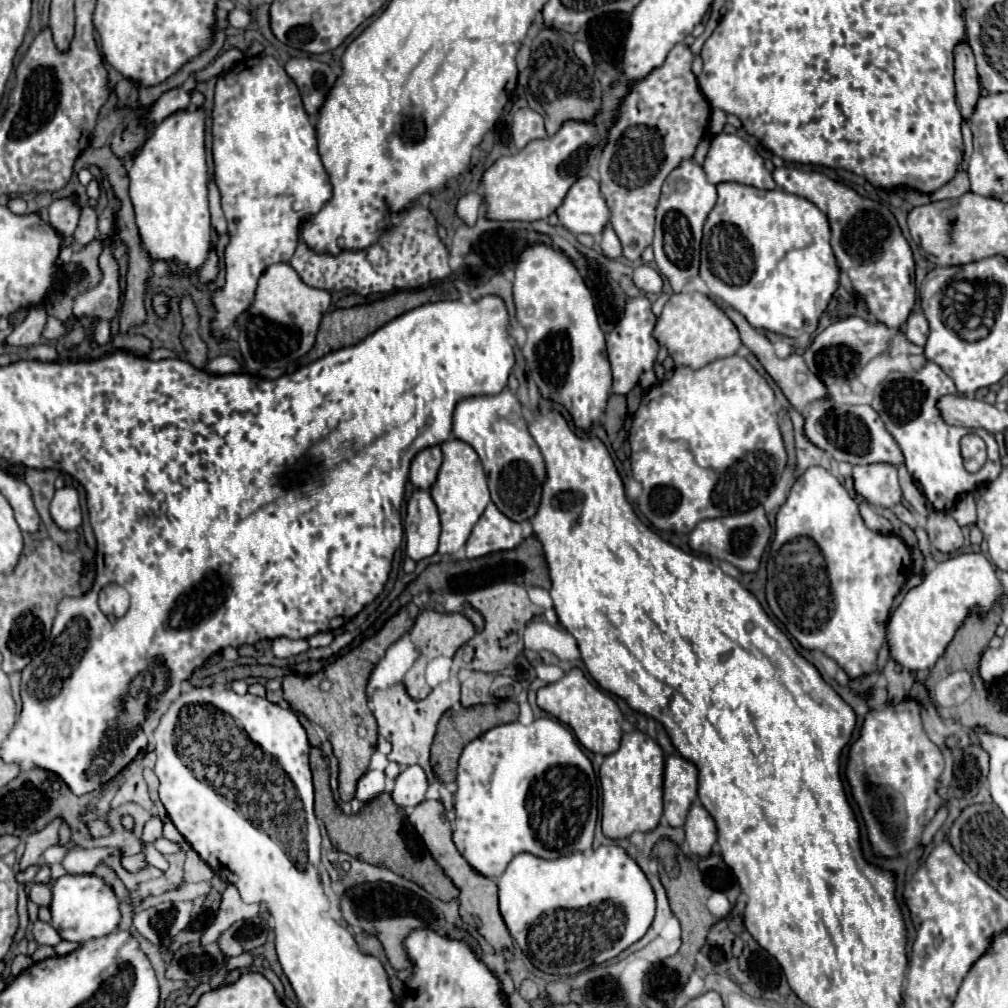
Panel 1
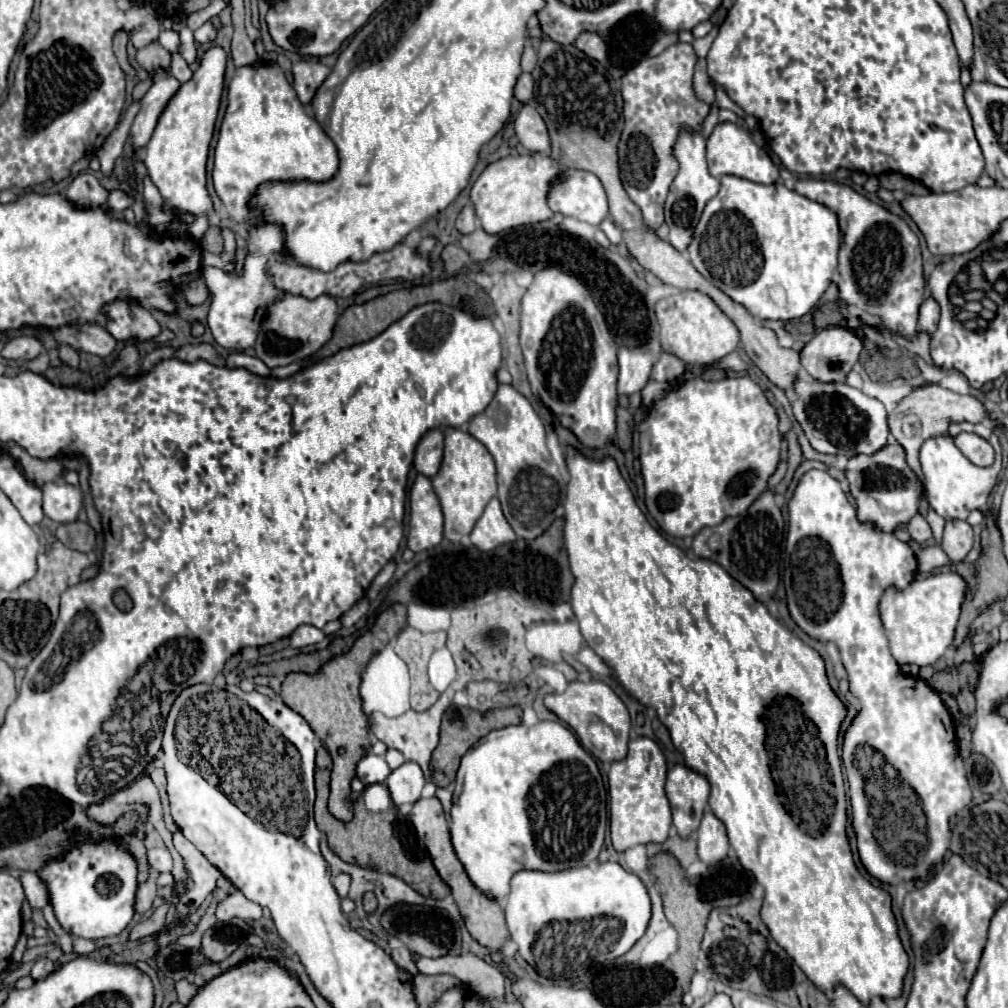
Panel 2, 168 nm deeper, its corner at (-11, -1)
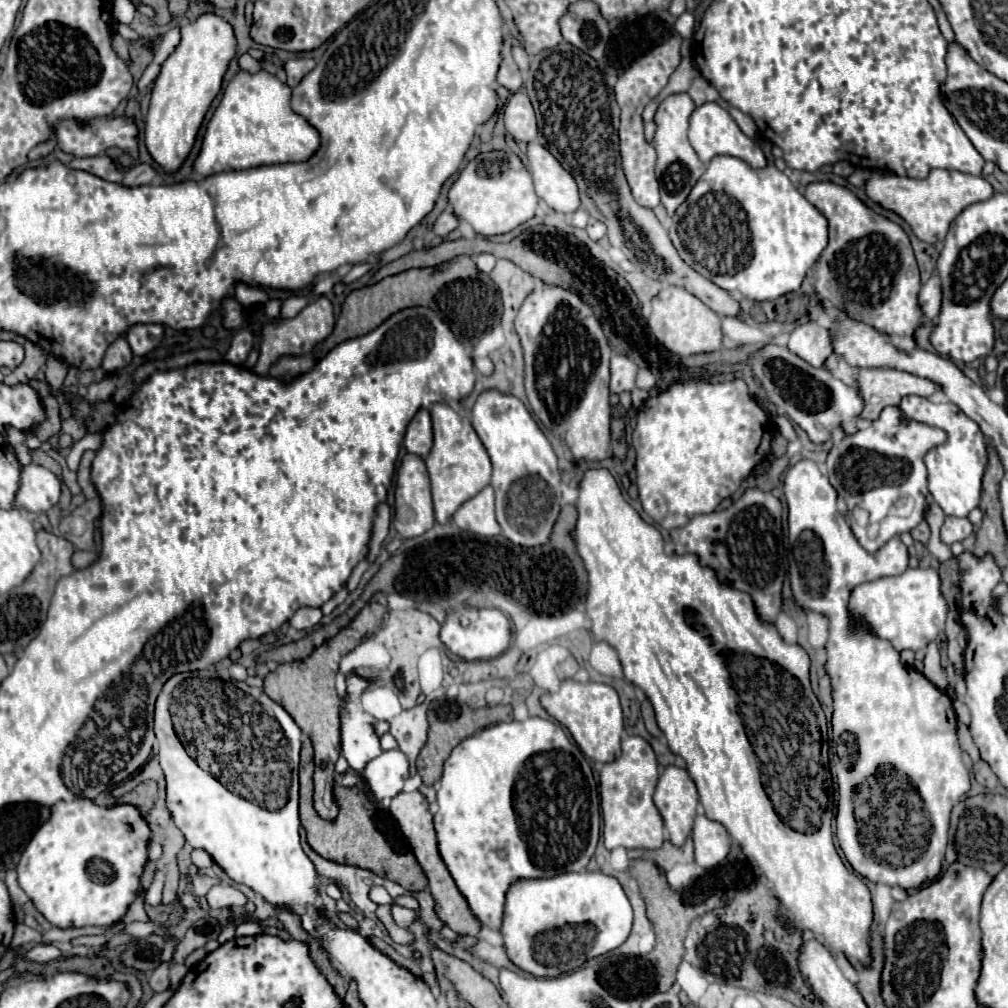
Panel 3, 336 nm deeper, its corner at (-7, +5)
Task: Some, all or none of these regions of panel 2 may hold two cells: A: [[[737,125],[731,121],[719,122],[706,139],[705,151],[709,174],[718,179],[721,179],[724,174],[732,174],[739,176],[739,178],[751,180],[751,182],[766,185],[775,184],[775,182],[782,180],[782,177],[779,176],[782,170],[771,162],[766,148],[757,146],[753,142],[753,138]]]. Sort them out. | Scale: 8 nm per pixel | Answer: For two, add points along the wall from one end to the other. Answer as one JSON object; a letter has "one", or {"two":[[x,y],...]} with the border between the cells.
{"A":"one"}

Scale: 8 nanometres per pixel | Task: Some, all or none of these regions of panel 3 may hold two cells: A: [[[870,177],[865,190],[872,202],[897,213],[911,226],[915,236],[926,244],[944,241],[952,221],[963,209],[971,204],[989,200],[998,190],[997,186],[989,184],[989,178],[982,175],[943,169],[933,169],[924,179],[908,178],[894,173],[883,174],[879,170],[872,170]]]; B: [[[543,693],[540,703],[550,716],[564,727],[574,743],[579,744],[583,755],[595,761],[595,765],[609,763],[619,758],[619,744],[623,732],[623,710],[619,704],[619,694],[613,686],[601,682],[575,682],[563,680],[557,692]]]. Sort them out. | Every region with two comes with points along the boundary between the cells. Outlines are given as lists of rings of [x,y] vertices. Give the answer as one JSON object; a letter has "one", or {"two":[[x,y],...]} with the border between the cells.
{"A":"one","B":"one"}

